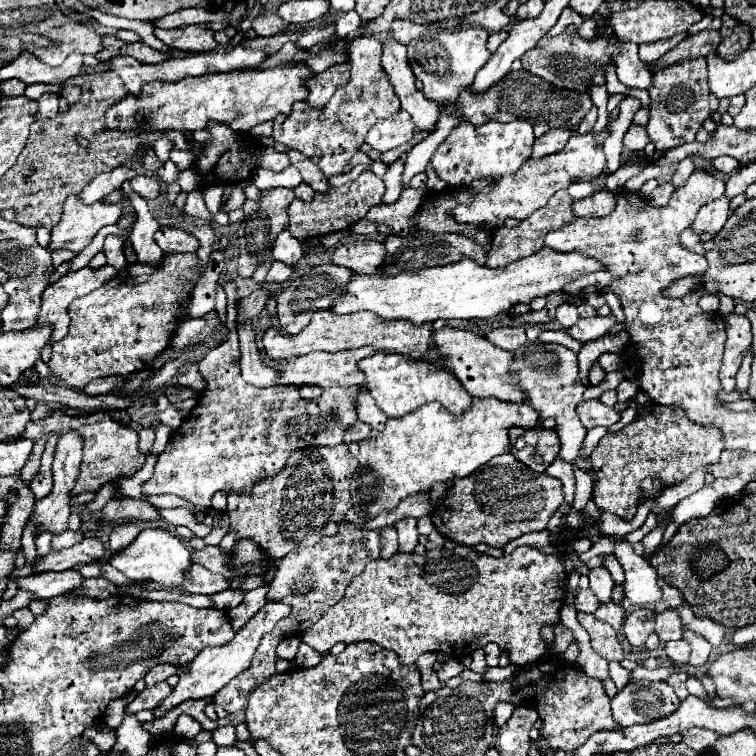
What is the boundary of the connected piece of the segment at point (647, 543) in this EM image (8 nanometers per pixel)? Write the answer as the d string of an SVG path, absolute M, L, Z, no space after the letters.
M670 519L660 523L657 527L655 527L649 535L645 535L645 539L641 541L643 543L643 547L647 549L647 555L661 543L661 537L663 537L663 533L665 533L665 529L670 524Z

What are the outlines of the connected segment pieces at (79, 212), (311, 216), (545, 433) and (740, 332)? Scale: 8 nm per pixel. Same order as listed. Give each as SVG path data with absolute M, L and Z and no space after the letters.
M69 195L63 205L63 217L51 229L49 251L67 249L73 253L83 251L97 231L105 225L119 221L119 207L105 205L103 201L93 205L83 205L77 195Z
M363 171L359 175L359 179L347 183L343 187L333 187L327 193L315 193L315 197L311 201L293 199L293 203L289 205L289 227L287 227L287 231L293 237L297 237L299 241L307 241L315 235L325 235L331 231L341 231L341 229L357 223L359 219L363 219L373 205L381 203L383 195L385 195L383 179L379 179L373 171Z
M537 425L535 429L511 427L509 429L511 455L533 471L543 471L559 453L557 433Z
M729 313L723 317L727 341L725 341L725 353L723 353L723 365L721 365L721 381L725 383L725 391L735 389L735 375L741 365L741 359L747 351L747 347L753 341L751 323L745 315Z

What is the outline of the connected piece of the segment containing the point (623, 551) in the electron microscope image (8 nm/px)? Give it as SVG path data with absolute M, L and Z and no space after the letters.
M617 543L615 557L623 565L623 571L627 577L625 597L629 597L633 605L661 601L663 591L657 585L657 571L647 559L635 555L635 551L629 543Z

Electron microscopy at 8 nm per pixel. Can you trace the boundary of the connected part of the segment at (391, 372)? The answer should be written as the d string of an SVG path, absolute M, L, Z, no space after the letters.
M379 351L371 357L365 357L365 361L361 361L359 367L367 375L365 385L369 387L371 397L385 411L387 417L399 419L431 401L439 401L453 415L463 415L465 411L469 411L469 407L473 403L471 395L463 389L463 385L459 385L457 377L439 365L429 365L429 363L409 359L409 357L403 357L397 353Z

